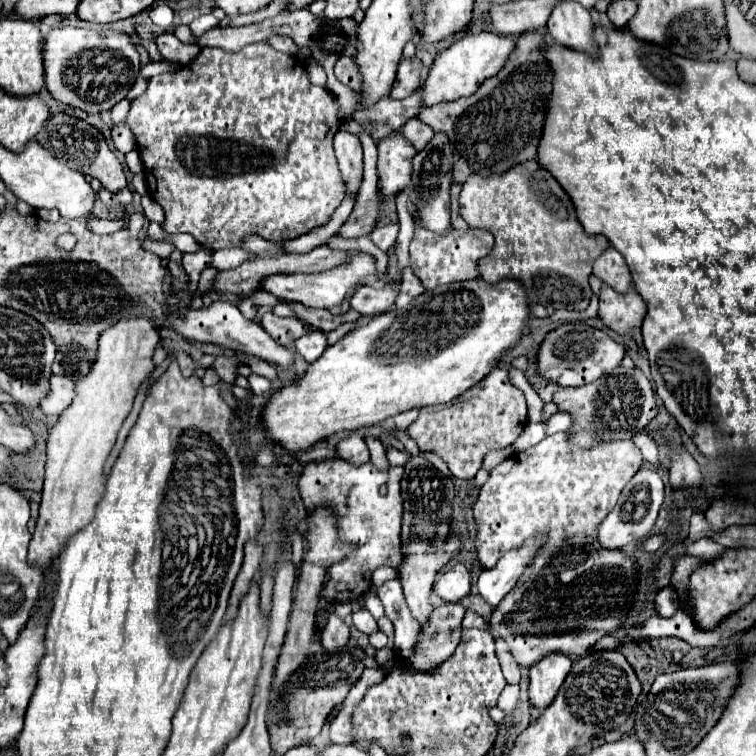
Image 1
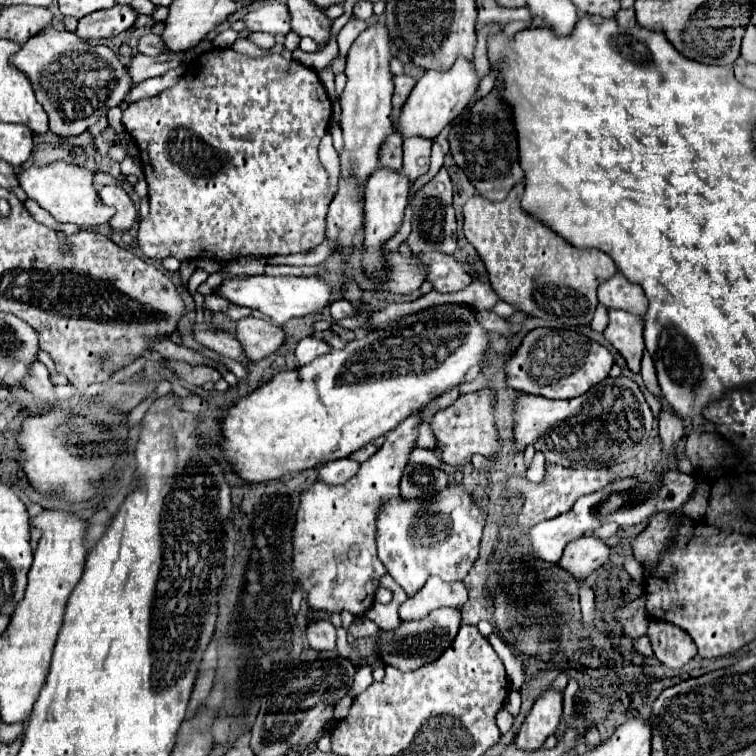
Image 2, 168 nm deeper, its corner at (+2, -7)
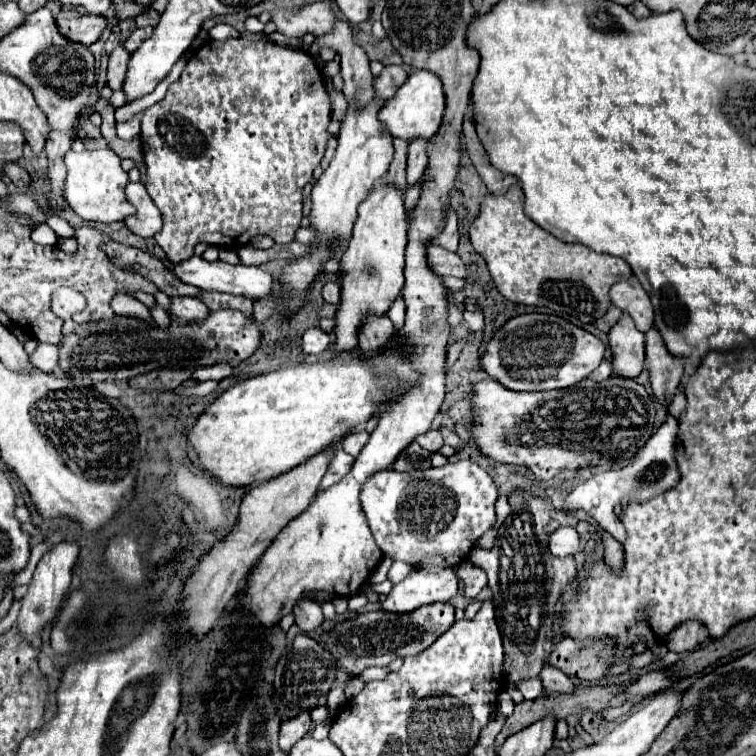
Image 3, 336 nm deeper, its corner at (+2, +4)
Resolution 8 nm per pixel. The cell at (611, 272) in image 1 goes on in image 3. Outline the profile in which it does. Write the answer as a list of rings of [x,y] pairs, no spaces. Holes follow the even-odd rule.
[[[632,275],[616,285],[612,285],[610,289],[610,301],[620,307],[622,311],[626,311],[636,327],[646,333],[650,327],[652,327],[652,321],[654,321],[654,309],[652,309],[652,303],[650,303],[650,297],[648,293],[644,291],[644,287],[638,283],[638,279]]]

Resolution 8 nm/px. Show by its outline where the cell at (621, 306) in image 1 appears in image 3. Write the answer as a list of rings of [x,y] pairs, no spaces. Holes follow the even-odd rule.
[[[622,313],[622,317],[610,329],[608,339],[612,347],[614,375],[632,379],[638,377],[644,365],[644,333],[636,329],[628,313]]]

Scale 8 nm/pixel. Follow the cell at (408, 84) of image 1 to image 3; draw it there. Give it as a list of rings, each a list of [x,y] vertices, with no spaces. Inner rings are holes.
[[[386,65],[382,69],[382,73],[374,79],[376,81],[376,95],[386,101],[392,95],[396,95],[396,91],[404,85],[404,81],[408,79],[408,73],[400,67],[400,65]]]

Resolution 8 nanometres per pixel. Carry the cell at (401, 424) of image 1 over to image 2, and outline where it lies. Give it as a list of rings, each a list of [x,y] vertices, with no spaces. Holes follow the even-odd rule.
[[[424,422],[424,424],[420,426],[418,446],[422,446],[422,448],[430,448],[430,450],[436,446],[436,440],[434,440],[434,432],[432,432],[432,428],[430,428],[430,424],[428,424],[428,422]]]

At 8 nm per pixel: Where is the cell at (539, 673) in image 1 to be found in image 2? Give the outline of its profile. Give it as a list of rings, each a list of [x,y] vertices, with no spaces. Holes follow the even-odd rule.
[[[546,688],[534,702],[532,710],[528,712],[526,720],[522,722],[518,734],[516,734],[516,748],[520,750],[536,750],[542,748],[548,736],[556,734],[556,728],[560,724],[562,716],[562,694]]]

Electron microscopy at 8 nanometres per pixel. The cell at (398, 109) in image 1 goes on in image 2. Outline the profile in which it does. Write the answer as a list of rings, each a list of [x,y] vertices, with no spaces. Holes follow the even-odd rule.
[[[392,134],[380,154],[380,166],[388,166],[394,170],[402,168],[402,136],[400,134]]]

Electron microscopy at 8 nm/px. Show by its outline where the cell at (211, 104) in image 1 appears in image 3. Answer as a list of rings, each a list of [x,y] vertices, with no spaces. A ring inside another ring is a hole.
[[[228,39],[228,41],[208,41],[204,43],[188,61],[186,69],[182,71],[180,79],[174,81],[166,97],[158,101],[156,105],[142,111],[140,121],[140,139],[142,139],[142,151],[144,151],[144,163],[146,163],[146,191],[156,203],[156,207],[162,213],[162,229],[154,235],[156,243],[164,249],[166,257],[172,263],[180,263],[188,257],[192,257],[194,247],[198,243],[208,243],[224,249],[240,249],[248,245],[250,239],[256,235],[268,235],[274,239],[274,243],[292,243],[296,237],[296,231],[300,229],[302,221],[302,193],[304,185],[312,181],[314,169],[320,165],[326,145],[332,139],[328,133],[330,123],[330,93],[326,91],[326,79],[322,71],[318,69],[316,59],[302,51],[292,47],[280,47],[272,41],[248,41],[248,39]]]

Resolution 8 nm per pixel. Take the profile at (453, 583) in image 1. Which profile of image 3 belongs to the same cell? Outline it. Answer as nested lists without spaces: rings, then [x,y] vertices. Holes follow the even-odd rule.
[[[414,569],[404,581],[392,587],[382,609],[392,613],[410,613],[420,605],[450,601],[458,591],[458,577],[454,569]]]

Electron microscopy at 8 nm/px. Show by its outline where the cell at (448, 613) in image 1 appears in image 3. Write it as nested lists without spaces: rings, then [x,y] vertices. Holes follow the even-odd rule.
[[[432,603],[422,605],[412,613],[388,613],[388,611],[372,611],[360,613],[338,627],[334,627],[326,635],[326,649],[336,657],[338,665],[344,667],[350,675],[358,675],[364,667],[378,665],[386,667],[390,661],[398,657],[418,655],[428,649],[444,631],[448,631],[454,623],[454,605],[450,603]]]

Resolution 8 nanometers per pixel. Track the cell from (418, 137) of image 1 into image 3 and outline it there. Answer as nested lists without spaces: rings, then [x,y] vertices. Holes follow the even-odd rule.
[[[420,137],[420,139],[412,139],[412,143],[408,145],[408,167],[406,167],[406,179],[408,185],[414,185],[416,181],[420,181],[420,177],[426,171],[428,165],[428,139]]]

